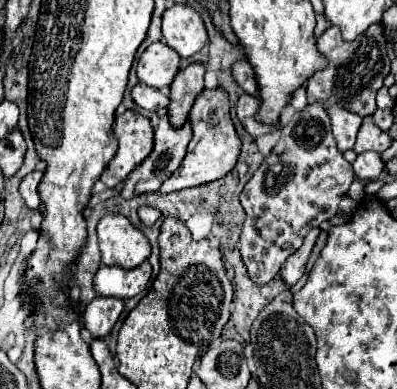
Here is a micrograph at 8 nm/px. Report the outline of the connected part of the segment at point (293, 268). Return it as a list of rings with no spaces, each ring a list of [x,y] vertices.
[[[312,229],[312,233],[308,233],[308,237],[304,239],[304,245],[292,257],[288,257],[288,261],[280,269],[280,279],[284,281],[286,287],[292,287],[304,275],[308,255],[310,255],[310,251],[314,247],[314,241],[316,241],[318,233],[320,233],[320,229]]]

